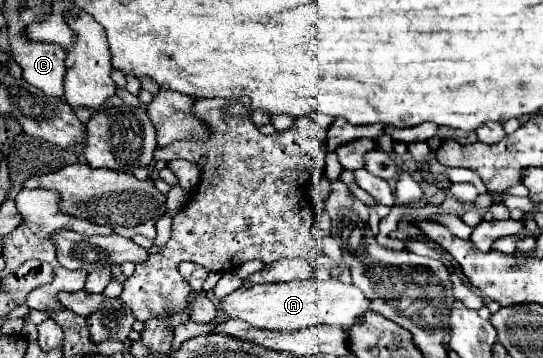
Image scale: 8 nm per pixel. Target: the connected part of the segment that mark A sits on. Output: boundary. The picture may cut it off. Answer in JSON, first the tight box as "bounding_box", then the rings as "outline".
{"bounding_box":[220,278,370,330],"outline":[[[336,278],[330,280],[292,280],[284,284],[258,284],[250,288],[238,288],[230,296],[220,300],[220,306],[228,318],[238,318],[254,328],[266,330],[302,330],[318,324],[336,324],[336,326],[356,326],[364,322],[364,314],[370,310],[370,298],[364,296],[354,284],[342,284]]]}

